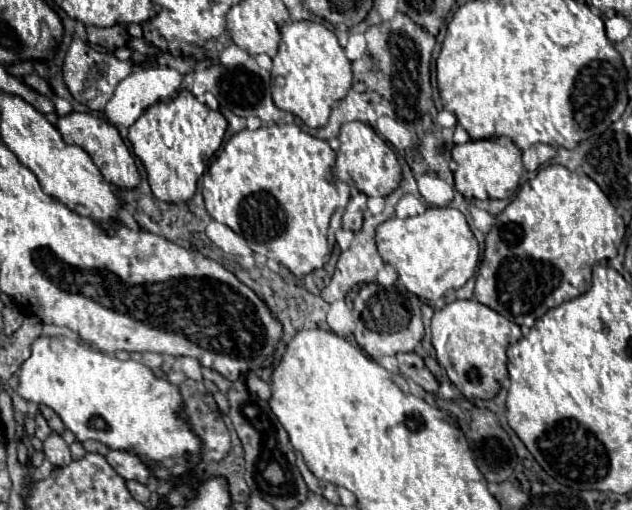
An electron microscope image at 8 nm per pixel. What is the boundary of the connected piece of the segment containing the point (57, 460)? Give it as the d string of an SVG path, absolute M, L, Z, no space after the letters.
M51 433L47 437L47 441L43 443L43 453L55 467L65 467L67 463L71 463L71 451L67 443L61 439L61 435L57 433Z

